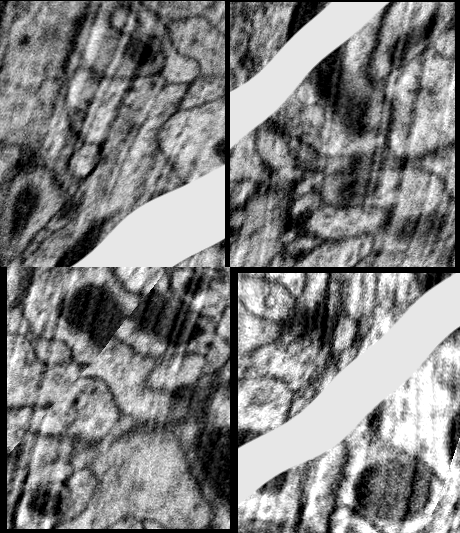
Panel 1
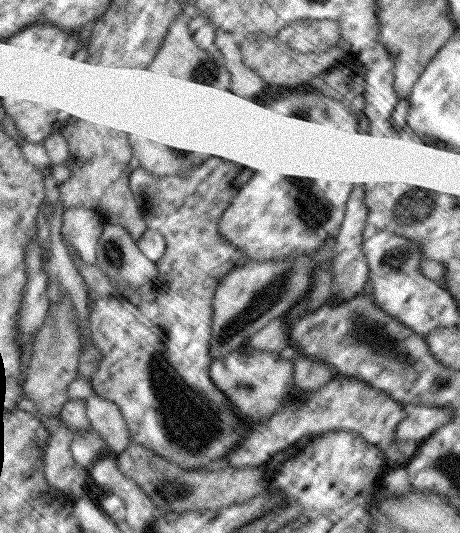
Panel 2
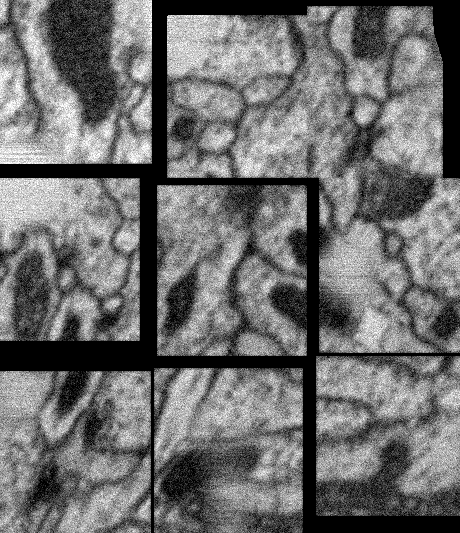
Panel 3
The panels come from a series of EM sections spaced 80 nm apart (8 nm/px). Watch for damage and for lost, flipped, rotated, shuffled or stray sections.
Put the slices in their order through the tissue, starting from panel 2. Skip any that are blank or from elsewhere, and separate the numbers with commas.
2, 1, 3

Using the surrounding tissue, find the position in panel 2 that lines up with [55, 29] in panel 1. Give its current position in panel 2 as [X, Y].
[152, 63]

